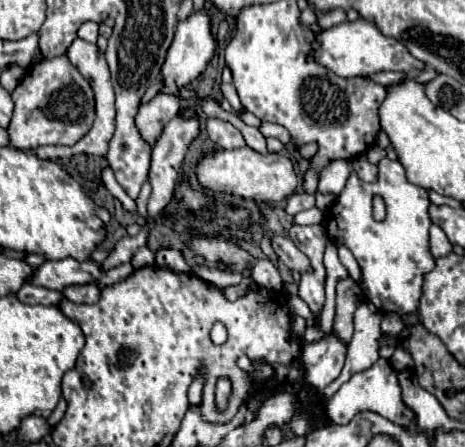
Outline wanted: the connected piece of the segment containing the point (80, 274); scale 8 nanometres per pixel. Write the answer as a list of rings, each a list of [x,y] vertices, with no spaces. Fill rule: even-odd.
[[[63,258],[63,260],[47,260],[43,266],[39,266],[39,276],[35,280],[29,280],[33,284],[51,288],[51,290],[63,290],[67,286],[81,286],[81,284],[95,284],[97,288],[107,288],[113,284],[119,284],[133,272],[131,264],[121,264],[115,268],[101,268],[101,264],[93,260],[79,262],[75,258]]]

